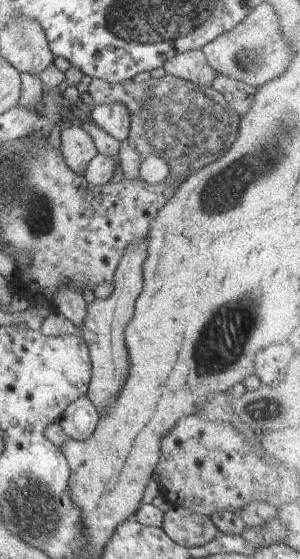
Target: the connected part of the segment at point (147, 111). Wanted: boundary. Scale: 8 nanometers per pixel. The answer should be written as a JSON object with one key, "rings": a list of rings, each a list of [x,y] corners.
{"rings":[[[165,73],[163,77],[150,77],[142,82],[124,81],[118,85],[112,85],[101,78],[93,78],[88,92],[96,105],[121,103],[127,107],[128,116],[131,118],[127,142],[136,149],[141,162],[151,155],[164,159],[164,162],[168,163],[168,176],[164,182],[179,186],[195,171],[220,158],[220,154],[224,154],[224,150],[228,150],[228,146],[236,142],[236,126],[240,126],[240,114],[250,108],[256,88],[222,73],[217,73],[210,85],[197,85],[196,82],[185,81],[184,78]]]}

